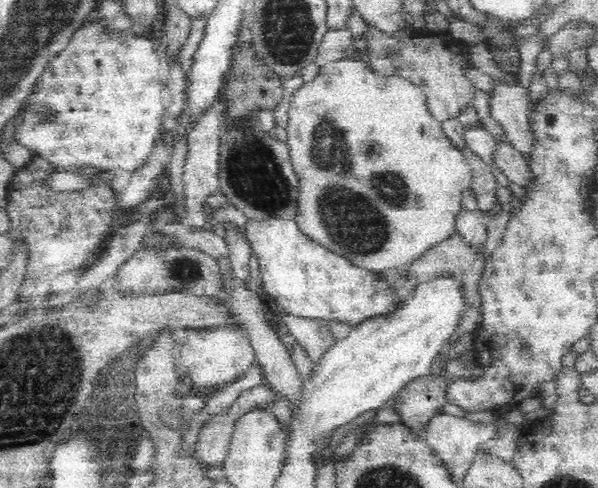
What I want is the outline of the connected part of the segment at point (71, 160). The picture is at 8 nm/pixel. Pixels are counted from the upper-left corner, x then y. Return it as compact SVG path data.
M98 19L88 20L72 35L69 45L47 65L43 77L35 85L35 93L24 101L30 108L16 127L16 140L27 145L34 154L40 153L58 171L81 165L135 171L152 154L156 139L163 131L162 119L168 102L164 82L159 76L163 66L154 43L149 33L137 37L129 29L122 34L107 34L101 30Z

